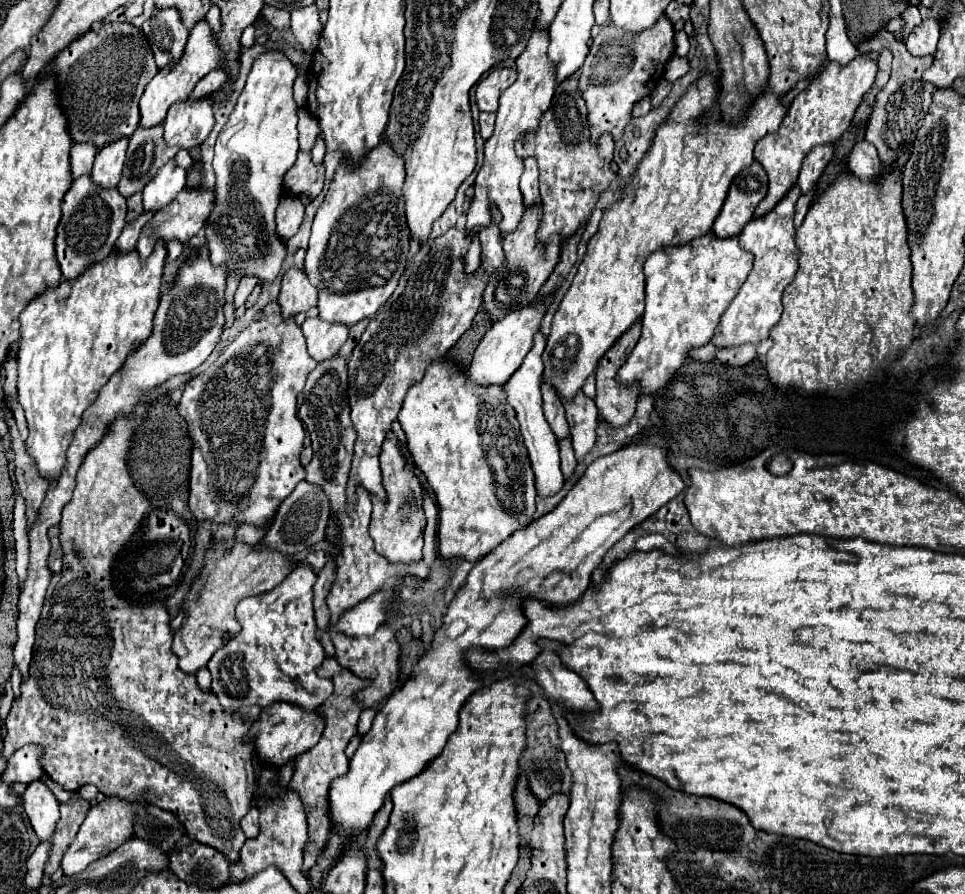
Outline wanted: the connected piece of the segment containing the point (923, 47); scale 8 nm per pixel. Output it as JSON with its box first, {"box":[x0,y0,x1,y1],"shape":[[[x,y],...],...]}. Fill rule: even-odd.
{"box":[906,18,940,56],"shape":[[[924,18],[906,38],[906,48],[912,56],[926,56],[936,52],[940,38],[940,22],[936,18]]]}

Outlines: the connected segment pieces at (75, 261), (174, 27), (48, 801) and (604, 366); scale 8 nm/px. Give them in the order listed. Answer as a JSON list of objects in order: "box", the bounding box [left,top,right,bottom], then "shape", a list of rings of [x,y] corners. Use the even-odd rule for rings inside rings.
[{"box":[56,174,126,280],"shape":[[[90,174],[72,182],[62,200],[62,220],[56,228],[56,258],[62,270],[62,280],[84,272],[94,260],[104,260],[114,250],[114,244],[126,224],[126,198],[118,188],[102,188],[92,182]]]},{"box":[142,8,190,68],"shape":[[[176,8],[156,10],[156,14],[142,24],[142,32],[148,38],[150,48],[156,56],[156,64],[160,68],[182,58],[190,34],[188,28],[182,24],[180,12]]]},{"box":[22,780,60,842],"shape":[[[40,780],[32,782],[22,796],[24,796],[24,810],[30,818],[36,836],[42,842],[48,840],[54,834],[56,822],[60,818],[60,810],[58,810],[60,802]]]},{"box":[596,322,640,428],"shape":[[[636,322],[634,326],[630,326],[616,342],[614,346],[600,358],[598,362],[598,368],[596,368],[596,406],[598,406],[598,412],[602,418],[606,418],[606,422],[610,422],[614,428],[618,426],[624,426],[632,416],[634,416],[634,408],[636,408],[636,400],[638,400],[638,386],[636,384],[630,384],[630,386],[622,386],[616,382],[616,374],[618,370],[622,368],[622,364],[626,362],[626,358],[630,356],[632,348],[636,346],[640,338],[640,322]]]}]

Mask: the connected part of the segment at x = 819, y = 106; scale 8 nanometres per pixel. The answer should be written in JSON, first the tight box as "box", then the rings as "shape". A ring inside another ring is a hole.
{"box":[754,56,878,216],"shape":[[[856,56],[846,66],[840,66],[838,62],[828,62],[828,66],[810,82],[810,86],[794,98],[782,126],[756,144],[754,158],[768,172],[770,186],[766,198],[758,204],[754,216],[770,212],[792,188],[792,184],[798,180],[800,164],[806,152],[810,152],[818,144],[834,144],[846,132],[858,104],[862,102],[862,96],[872,88],[876,72],[878,64],[870,56]]]}

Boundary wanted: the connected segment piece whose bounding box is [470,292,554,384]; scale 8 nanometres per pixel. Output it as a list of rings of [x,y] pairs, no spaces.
[[[550,292],[546,298],[534,298],[528,306],[516,308],[504,318],[496,320],[474,352],[474,360],[470,364],[470,380],[476,384],[506,384],[506,380],[518,370],[524,356],[530,352],[534,336],[540,332],[540,322],[546,316],[552,300],[554,292]]]

